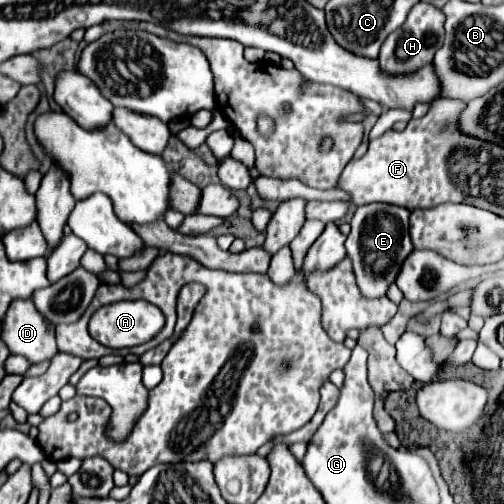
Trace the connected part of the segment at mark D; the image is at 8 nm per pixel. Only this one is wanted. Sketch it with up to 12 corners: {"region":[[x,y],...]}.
{"region":[[13,300],[1,340],[31,364],[59,350],[31,300]]}

